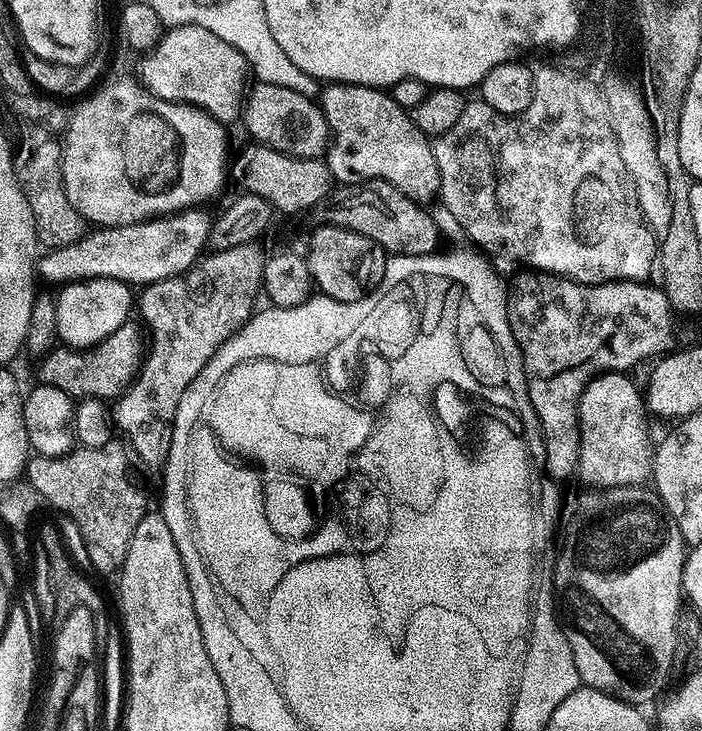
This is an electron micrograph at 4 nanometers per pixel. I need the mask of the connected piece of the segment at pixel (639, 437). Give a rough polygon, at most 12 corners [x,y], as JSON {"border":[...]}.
{"border":[[604,372],[580,399],[578,476],[644,486],[654,439],[641,389]]}

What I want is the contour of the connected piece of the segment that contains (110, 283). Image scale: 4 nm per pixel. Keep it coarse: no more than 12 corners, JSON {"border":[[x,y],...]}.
{"border":[[122,280],[59,289],[56,335],[83,350],[129,323],[134,292]]}

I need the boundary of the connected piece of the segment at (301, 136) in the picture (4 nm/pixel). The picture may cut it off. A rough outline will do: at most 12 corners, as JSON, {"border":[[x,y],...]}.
{"border":[[253,83],[243,124],[257,145],[315,160],[330,133],[319,103]]}

